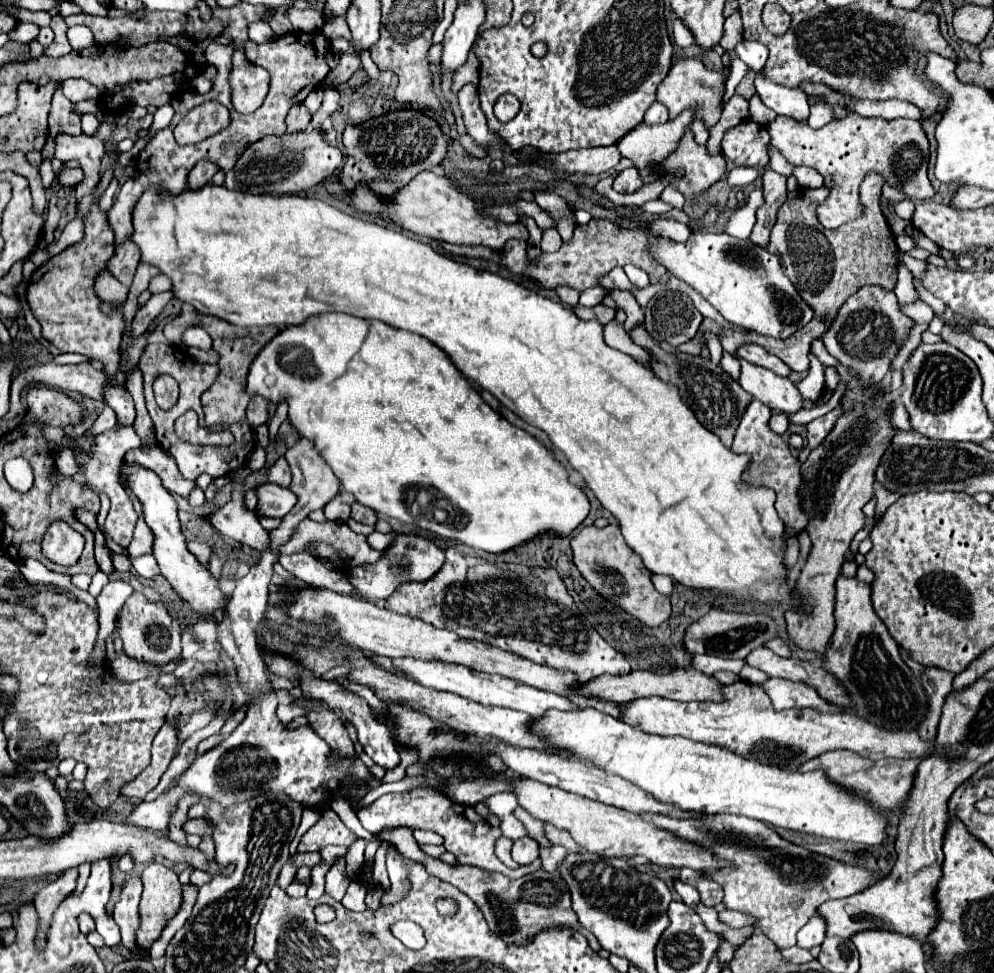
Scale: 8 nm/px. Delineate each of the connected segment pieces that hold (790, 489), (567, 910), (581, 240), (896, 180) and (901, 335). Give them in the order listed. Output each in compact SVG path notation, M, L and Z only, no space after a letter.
M752 400L748 404L748 410L742 414L740 426L736 428L734 434L734 442L732 442L732 452L736 454L748 454L750 456L750 464L746 468L746 472L742 474L744 484L748 486L764 486L764 488L772 488L778 496L776 500L776 510L780 520L784 522L784 540L788 540L790 536L798 536L802 530L806 530L808 526L808 516L802 512L800 508L800 484L802 484L802 476L800 476L800 462L792 456L788 442L784 442L778 434L774 434L768 426L768 420L772 416L772 410L768 406L764 406L762 402Z
M384 830L384 834L378 834L380 840L386 840L400 848L400 852L412 860L418 860L424 864L428 874L438 876L440 880L456 886L460 892L464 892L484 914L490 930L500 936L508 944L518 944L522 946L524 942L530 942L538 930L548 930L548 928L570 928L586 936L590 948L595 952L601 950L599 942L596 942L596 936L584 930L576 918L576 912L572 910L572 898L568 894L566 882L558 874L548 874L546 870L538 870L532 874L526 874L518 880L510 880L504 874L484 874L484 870L476 870L474 866L452 866L446 864L438 858L432 858L424 854L414 840L412 830Z
M590 220L586 226L574 228L574 238L568 244L562 244L558 252L542 254L536 264L528 264L526 260L526 242L524 240L508 240L502 248L502 260L500 260L512 274L526 274L538 280L544 288L556 290L558 286L568 286L576 292L584 292L588 288L600 286L600 278L604 278L612 268L634 264L642 268L652 278L662 278L666 274L666 268L658 262L654 262L646 254L646 234L644 230L638 230L636 226L624 226L614 224L608 220Z
M852 114L844 120L832 120L824 128L814 130L808 124L778 116L768 124L768 132L772 146L788 162L816 168L824 176L826 186L830 188L830 196L818 208L818 218L826 228L838 228L860 218L864 212L860 204L860 182L870 172L880 174L886 184L902 190L910 200L930 200L934 196L934 188L928 180L930 142L920 120L884 120Z
M864 286L844 302L832 328L822 334L822 340L840 366L864 374L864 386L874 386L890 370L890 362L898 354L902 342L910 336L912 328L914 320L900 310L894 292L886 292L878 286Z

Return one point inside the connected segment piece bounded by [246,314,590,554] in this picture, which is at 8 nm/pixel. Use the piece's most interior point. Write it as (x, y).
(405, 433)

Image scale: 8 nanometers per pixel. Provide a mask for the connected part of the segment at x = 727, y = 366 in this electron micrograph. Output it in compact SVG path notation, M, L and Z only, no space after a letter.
M724 352L724 356L722 356L722 370L728 374L728 376L732 376L732 378L738 378L738 374L740 374L740 364L734 360L734 356L730 356L728 352Z

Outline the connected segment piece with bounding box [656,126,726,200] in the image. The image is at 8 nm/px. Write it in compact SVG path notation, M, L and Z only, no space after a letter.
M688 126L688 130L684 132L684 138L680 138L680 146L664 160L656 166L656 172L660 178L664 176L674 176L676 170L682 170L684 174L678 176L678 178L672 178L670 180L670 186L680 190L684 194L686 200L694 200L694 198L700 198L714 182L718 182L724 174L726 174L726 158L722 152L718 154L710 154L706 146L698 144L696 138L694 138L694 132L692 132L692 126Z

